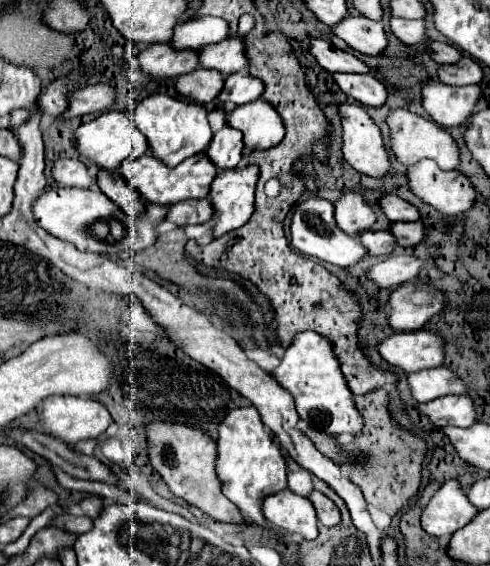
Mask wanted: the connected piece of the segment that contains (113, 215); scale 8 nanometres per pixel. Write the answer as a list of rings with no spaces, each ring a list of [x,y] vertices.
[[[52,188],[42,192],[34,200],[34,222],[48,234],[60,240],[70,240],[80,252],[118,256],[124,250],[144,250],[156,240],[154,226],[164,220],[168,208],[158,208],[158,204],[146,204],[146,216],[140,220],[130,220],[116,204],[98,192],[96,188]]]

